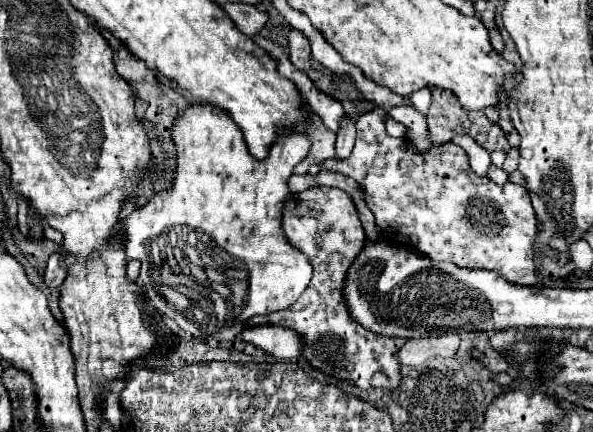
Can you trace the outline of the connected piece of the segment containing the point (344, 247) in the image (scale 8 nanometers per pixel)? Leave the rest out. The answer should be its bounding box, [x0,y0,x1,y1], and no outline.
[248,187,408,389]

